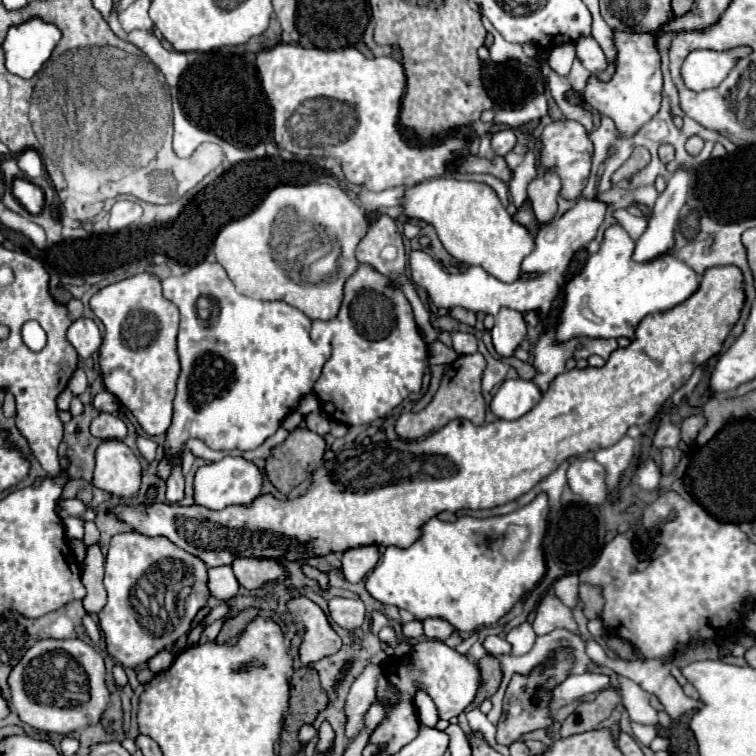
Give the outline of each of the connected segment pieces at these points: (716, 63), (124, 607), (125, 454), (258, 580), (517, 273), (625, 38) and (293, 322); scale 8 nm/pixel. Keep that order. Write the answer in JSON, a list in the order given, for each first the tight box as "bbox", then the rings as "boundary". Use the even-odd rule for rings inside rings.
[{"bbox":[682,46,752,92],"boundary":[[[748,46],[717,52],[696,50],[686,56],[682,66],[682,78],[688,89],[700,92],[718,86],[728,76],[728,70],[736,64],[736,58],[744,58],[752,52]]]},{"bbox":[98,531,210,666],"boundary":[[[135,531],[117,534],[112,537],[105,558],[104,586],[108,590],[108,602],[98,612],[100,628],[104,632],[106,650],[124,666],[138,666],[148,662],[154,654],[174,644],[192,628],[196,612],[206,604],[210,592],[206,588],[206,564],[174,546],[168,538],[156,536],[148,538]]]},{"bbox":[92,440,142,498],"boundary":[[[118,440],[102,442],[96,450],[92,484],[118,498],[134,498],[140,490],[142,468],[136,454]]]},{"bbox":[232,558,286,592],"boundary":[[[238,558],[232,562],[232,568],[234,568],[234,574],[236,574],[236,580],[240,582],[242,588],[246,588],[248,592],[256,590],[256,588],[262,588],[262,586],[268,586],[270,582],[282,582],[286,580],[286,566],[280,558]]]},{"bbox":[404,178,536,284],"boundary":[[[450,178],[424,180],[406,192],[404,208],[406,208],[404,214],[408,218],[418,218],[418,220],[432,224],[436,228],[438,238],[440,238],[442,246],[446,248],[446,252],[452,258],[456,258],[458,262],[464,262],[468,266],[482,266],[484,270],[488,270],[488,274],[492,274],[494,278],[508,282],[508,284],[516,282],[516,280],[524,280],[526,276],[536,278],[536,274],[526,274],[520,268],[524,256],[528,256],[534,250],[534,238],[530,236],[530,232],[524,226],[520,226],[518,222],[512,220],[512,216],[506,212],[506,208],[502,206],[502,202],[494,194],[494,190],[490,190],[486,184],[458,182],[458,180],[450,180]]]},{"bbox":[584,28,662,138],"boundary":[[[618,28],[612,32],[616,46],[614,76],[610,80],[600,80],[598,74],[590,74],[584,88],[584,98],[586,104],[596,108],[602,116],[612,118],[618,136],[628,138],[634,136],[660,110],[660,100],[662,100],[660,52],[658,52],[658,40],[652,32],[630,32]]]},{"bbox":[156,262,330,480],"boundary":[[[204,262],[204,264],[196,264],[192,270],[188,270],[182,276],[170,276],[166,280],[162,280],[162,292],[164,298],[168,298],[170,302],[174,302],[180,310],[180,330],[178,330],[178,356],[180,356],[180,378],[176,384],[176,396],[174,396],[174,416],[172,416],[172,426],[166,432],[166,442],[164,442],[164,456],[156,466],[156,476],[160,480],[166,480],[170,476],[170,470],[180,462],[182,444],[188,438],[200,438],[202,442],[206,442],[208,448],[212,450],[254,450],[260,444],[266,442],[266,438],[270,438],[282,424],[282,420],[292,414],[300,400],[312,392],[316,380],[320,378],[320,370],[330,354],[330,350],[320,350],[312,340],[310,340],[310,318],[304,316],[300,310],[284,304],[284,302],[262,302],[250,296],[244,296],[240,292],[236,292],[234,284],[230,282],[230,278],[226,276],[226,270],[216,264],[216,262]]]}]

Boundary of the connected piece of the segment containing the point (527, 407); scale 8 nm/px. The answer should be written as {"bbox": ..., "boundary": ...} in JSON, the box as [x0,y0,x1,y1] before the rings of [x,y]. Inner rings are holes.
{"bbox":[492,380,542,420],"boundary":[[[506,380],[494,394],[492,412],[502,420],[516,420],[530,412],[542,398],[540,388],[532,380]]]}

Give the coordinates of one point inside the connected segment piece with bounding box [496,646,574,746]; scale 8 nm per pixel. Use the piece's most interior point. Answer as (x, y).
(527, 704)

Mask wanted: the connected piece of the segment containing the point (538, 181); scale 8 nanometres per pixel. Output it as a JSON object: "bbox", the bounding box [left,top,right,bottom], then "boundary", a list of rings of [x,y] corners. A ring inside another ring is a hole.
{"bbox":[528,170,560,224],"boundary":[[[546,170],[528,184],[528,200],[540,224],[550,222],[556,212],[556,198],[560,192],[560,178],[554,170]]]}

